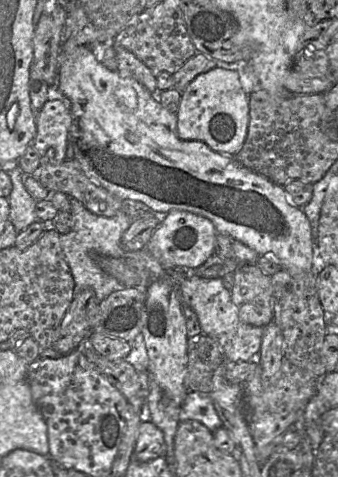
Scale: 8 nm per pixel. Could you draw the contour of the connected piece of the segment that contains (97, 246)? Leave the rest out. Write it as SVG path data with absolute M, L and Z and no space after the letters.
M69 197L72 214L72 227L69 232L61 235L60 241L65 260L70 268L74 280L74 295L81 289L93 289L98 301L103 300L114 291L122 290L125 286L114 277L105 273L92 259L92 254L100 254L113 258L131 260L131 264L140 271L149 270L155 279L167 277L160 263L146 250L127 251L121 244L123 233L128 229L132 220L125 213L113 217L98 216L84 207L74 197Z

